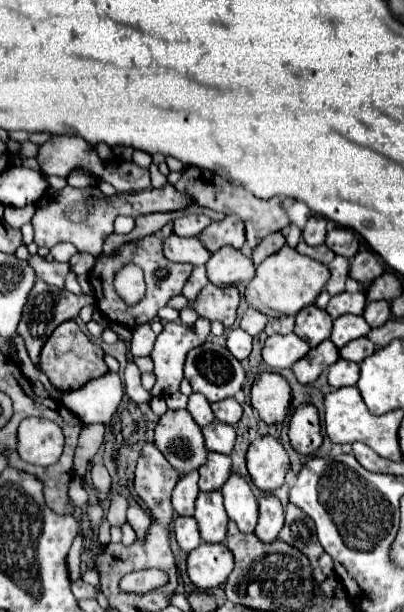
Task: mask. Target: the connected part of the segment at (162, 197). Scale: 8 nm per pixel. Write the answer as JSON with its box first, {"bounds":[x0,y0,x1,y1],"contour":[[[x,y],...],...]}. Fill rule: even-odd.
{"bounds":[32,183,194,253],"contour":[[[166,183],[160,189],[146,189],[140,193],[116,193],[112,197],[102,195],[102,191],[98,187],[88,187],[88,189],[74,189],[74,187],[64,187],[62,191],[56,189],[48,189],[46,195],[36,203],[36,215],[32,219],[34,225],[34,243],[38,247],[54,247],[56,243],[68,241],[74,243],[78,251],[86,251],[86,253],[102,253],[102,245],[106,241],[108,235],[112,235],[114,231],[114,219],[118,215],[128,215],[128,217],[140,217],[140,215],[148,215],[148,213],[160,213],[160,211],[178,211],[178,209],[186,209],[188,205],[192,205],[194,199],[186,193],[180,193],[174,185]],[[76,203],[82,203],[86,207],[86,219],[84,221],[70,221],[68,219],[68,211],[72,211],[72,207]]]}

